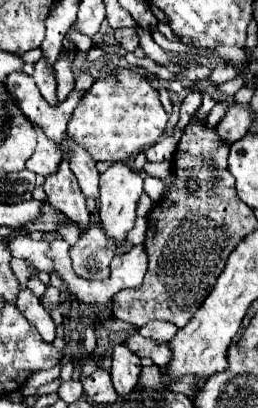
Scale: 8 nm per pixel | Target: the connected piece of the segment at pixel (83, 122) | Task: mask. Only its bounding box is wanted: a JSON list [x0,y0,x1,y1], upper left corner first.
[68,63,168,161]

